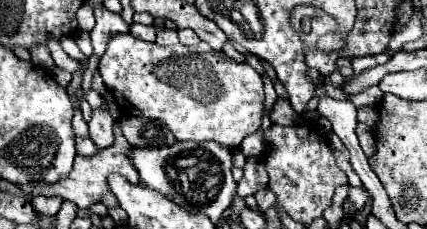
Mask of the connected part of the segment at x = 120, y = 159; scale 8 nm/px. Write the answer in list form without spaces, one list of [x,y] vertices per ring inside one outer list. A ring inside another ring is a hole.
[[[116,121],[113,126],[113,133],[115,140],[112,147],[108,147],[108,149],[104,149],[104,151],[98,151],[98,153],[92,155],[92,157],[76,155],[74,167],[72,167],[72,171],[70,171],[70,175],[68,175],[66,179],[58,179],[58,183],[46,183],[46,185],[44,185],[44,183],[28,183],[26,187],[20,187],[20,191],[26,193],[28,197],[36,197],[36,195],[60,197],[62,201],[70,201],[70,203],[74,203],[76,207],[90,207],[92,203],[100,201],[102,193],[108,191],[108,181],[106,181],[106,177],[108,177],[110,173],[120,173],[120,175],[124,175],[130,183],[138,183],[140,177],[138,177],[136,169],[132,167],[132,163],[130,163],[130,159],[128,159],[128,149],[130,149],[130,145],[128,145],[128,141],[124,139],[118,121]]]

